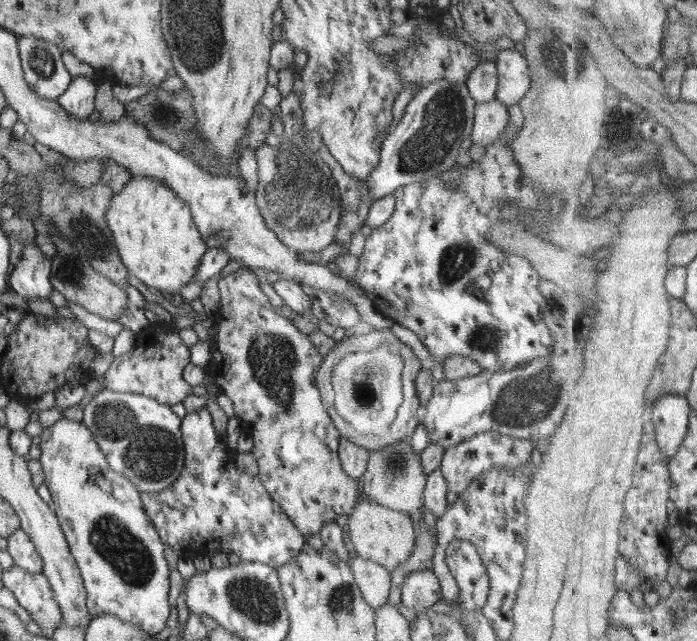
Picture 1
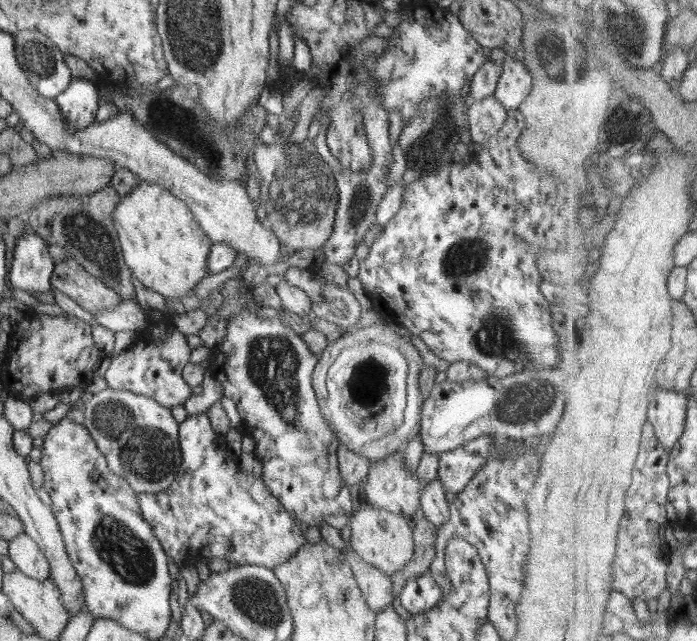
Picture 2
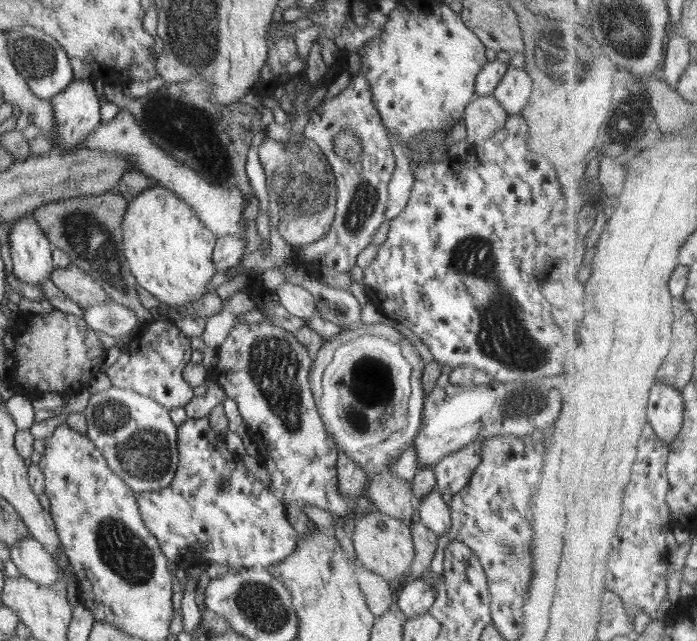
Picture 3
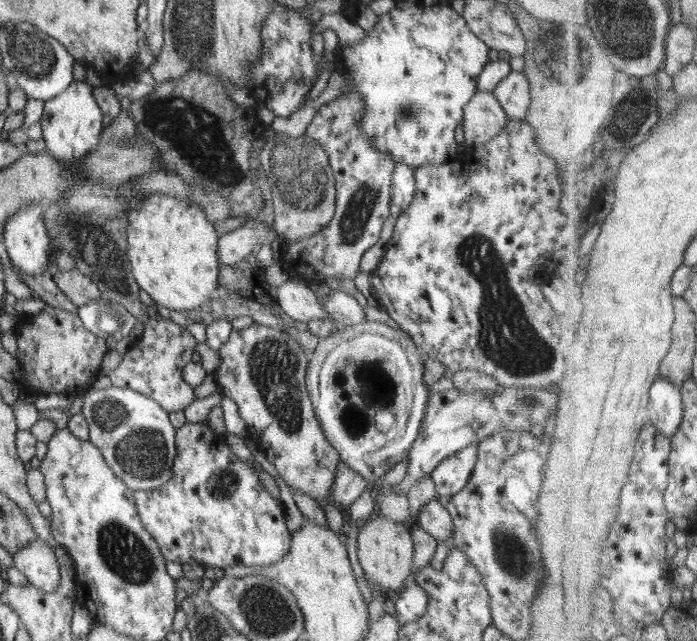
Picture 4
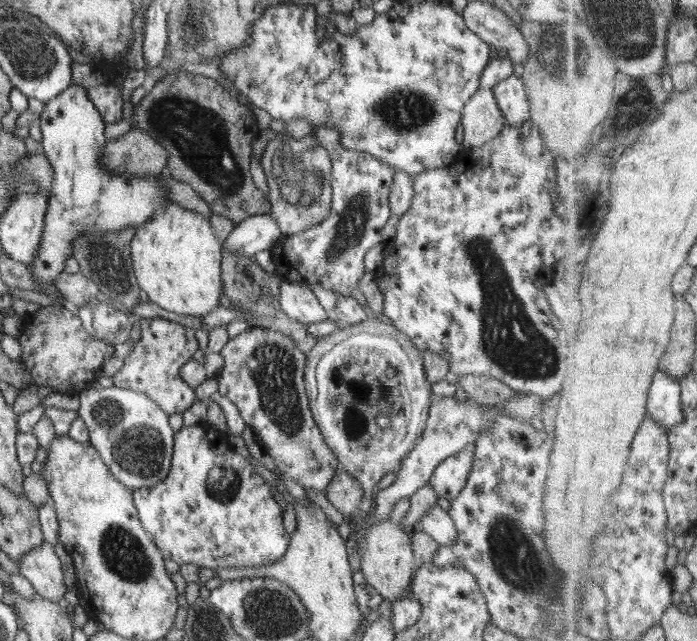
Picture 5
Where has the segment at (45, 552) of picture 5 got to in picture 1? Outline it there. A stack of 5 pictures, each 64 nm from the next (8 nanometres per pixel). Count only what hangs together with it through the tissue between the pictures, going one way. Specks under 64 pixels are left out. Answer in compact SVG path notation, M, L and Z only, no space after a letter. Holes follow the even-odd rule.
M21 527L9 534L7 541L7 551L16 565L32 574L42 573L42 557L37 553L35 544Z

